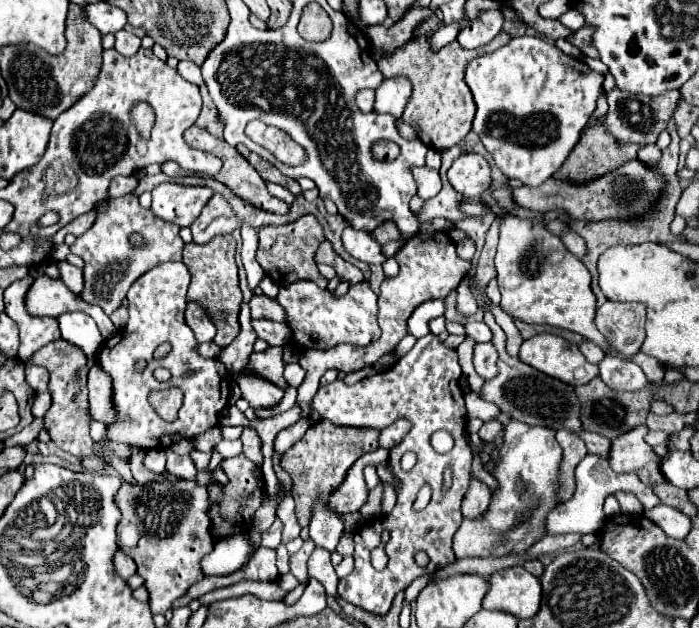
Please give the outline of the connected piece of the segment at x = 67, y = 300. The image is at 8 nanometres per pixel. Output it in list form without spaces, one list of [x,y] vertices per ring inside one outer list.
[[[40,275],[32,281],[24,303],[28,315],[32,317],[58,317],[60,313],[68,313],[68,311],[82,311],[96,321],[104,339],[116,333],[114,323],[98,305],[82,301],[60,279],[52,279],[48,275]]]

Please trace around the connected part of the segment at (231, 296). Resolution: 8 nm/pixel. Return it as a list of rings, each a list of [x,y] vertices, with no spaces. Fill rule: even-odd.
[[[218,235],[212,241],[198,245],[198,243],[188,243],[184,245],[184,265],[190,271],[190,289],[188,289],[188,299],[202,303],[212,321],[216,323],[216,337],[214,343],[218,347],[226,347],[232,343],[232,339],[238,335],[240,325],[238,325],[238,313],[242,305],[242,291],[238,287],[238,271],[234,263],[234,251],[236,243],[232,235]]]

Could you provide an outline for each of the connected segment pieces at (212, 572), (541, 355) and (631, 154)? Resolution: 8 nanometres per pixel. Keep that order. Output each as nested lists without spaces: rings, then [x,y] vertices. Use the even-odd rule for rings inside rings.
[[[246,533],[230,537],[230,539],[220,539],[214,543],[212,553],[208,553],[200,561],[202,573],[206,577],[234,573],[236,569],[242,567],[242,563],[248,561],[250,551],[252,551],[252,543]]]
[[[540,333],[524,341],[518,357],[530,367],[574,387],[600,375],[598,367],[590,365],[576,345],[552,333]]]
[[[604,119],[596,121],[594,125],[590,125],[578,145],[574,147],[574,151],[570,153],[568,161],[562,165],[560,171],[554,173],[554,179],[560,181],[574,181],[574,183],[582,183],[582,181],[592,181],[592,177],[602,177],[604,173],[610,173],[612,169],[616,169],[616,165],[624,165],[624,161],[636,159],[636,153],[642,145],[620,145],[616,141],[616,137],[612,137],[606,129],[604,129]]]

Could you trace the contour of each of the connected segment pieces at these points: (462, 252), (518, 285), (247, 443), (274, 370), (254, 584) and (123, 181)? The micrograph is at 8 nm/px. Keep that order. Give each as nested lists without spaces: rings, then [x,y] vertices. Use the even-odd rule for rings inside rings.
[[[469,237],[456,245],[458,256],[464,260],[472,261],[476,252],[476,243]]]
[[[506,217],[500,221],[496,271],[498,271],[498,287],[502,293],[500,307],[510,317],[530,325],[550,325],[550,327],[576,331],[588,337],[590,341],[594,341],[598,347],[602,347],[606,355],[632,359],[636,365],[642,367],[642,371],[648,375],[650,381],[658,383],[664,379],[666,367],[654,357],[648,357],[642,351],[636,353],[634,357],[626,357],[608,345],[606,337],[594,325],[596,297],[590,289],[588,269],[570,251],[566,253],[566,247],[560,241],[560,237],[546,231],[542,223],[520,219],[520,217]],[[550,253],[556,253],[558,263],[550,263]]]
[[[246,427],[240,439],[242,439],[242,443],[244,443],[244,455],[246,455],[246,457],[248,457],[252,463],[256,463],[256,465],[262,465],[262,461],[264,461],[264,455],[262,455],[262,451],[260,451],[262,443],[260,443],[260,437],[258,437],[258,433],[256,433],[254,429]]]
[[[268,347],[262,353],[252,353],[250,363],[246,367],[248,371],[258,373],[260,377],[272,381],[274,385],[280,385],[282,389],[286,389],[286,381],[282,377],[284,371],[284,363],[282,363],[282,347]]]
[[[243,580],[240,583],[234,583],[226,589],[216,589],[210,593],[199,597],[198,600],[203,604],[211,604],[216,599],[228,599],[231,597],[238,597],[238,595],[256,595],[262,599],[284,599],[286,593],[280,589],[280,585],[276,581],[252,581]]]
[[[134,175],[130,177],[114,177],[110,183],[110,197],[124,197],[132,193],[138,185],[138,179]]]

